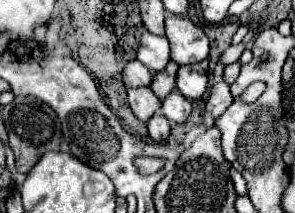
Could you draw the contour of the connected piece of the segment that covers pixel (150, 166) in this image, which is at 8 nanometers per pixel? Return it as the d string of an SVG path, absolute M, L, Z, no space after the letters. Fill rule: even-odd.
M139 156L135 158L135 168L139 170L139 174L151 174L151 172L157 172L161 170L161 160L159 158L145 158L145 156Z

